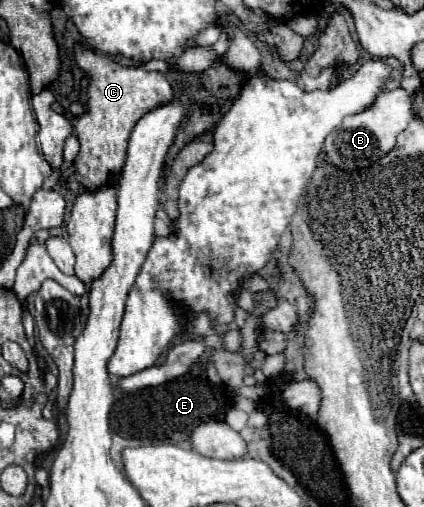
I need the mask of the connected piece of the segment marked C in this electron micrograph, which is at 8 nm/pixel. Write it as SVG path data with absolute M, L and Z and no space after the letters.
M76 45L74 59L78 67L90 77L86 113L76 117L74 121L74 133L80 141L80 151L74 159L74 171L78 183L94 191L106 185L112 175L118 175L122 171L128 137L136 121L160 103L172 101L174 91L162 73L120 65L114 59L102 53L94 53L94 49L84 45Z

